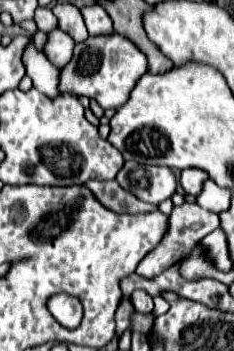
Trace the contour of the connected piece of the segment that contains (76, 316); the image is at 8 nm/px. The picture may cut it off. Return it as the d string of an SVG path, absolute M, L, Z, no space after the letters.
M56 293L48 303L50 313L54 315L56 321L60 321L60 325L68 327L68 329L76 329L82 321L82 305L76 297L72 295L64 295L64 293Z

